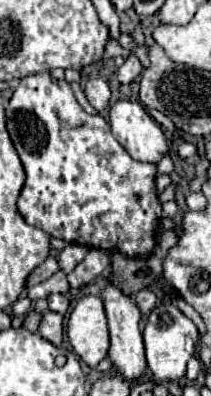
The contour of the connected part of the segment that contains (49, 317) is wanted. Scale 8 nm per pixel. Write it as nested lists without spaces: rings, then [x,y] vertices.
[[[47,311],[41,319],[39,325],[39,335],[47,341],[51,341],[55,347],[61,347],[61,339],[63,339],[63,315]]]

